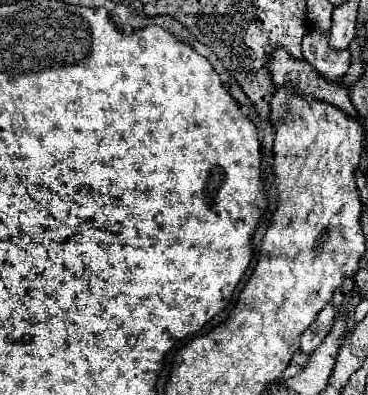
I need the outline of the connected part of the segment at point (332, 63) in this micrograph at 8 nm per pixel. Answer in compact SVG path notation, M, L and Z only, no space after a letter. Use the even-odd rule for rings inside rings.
M309 32L301 42L301 50L303 58L327 80L337 80L349 70L349 50L329 48L329 32Z

